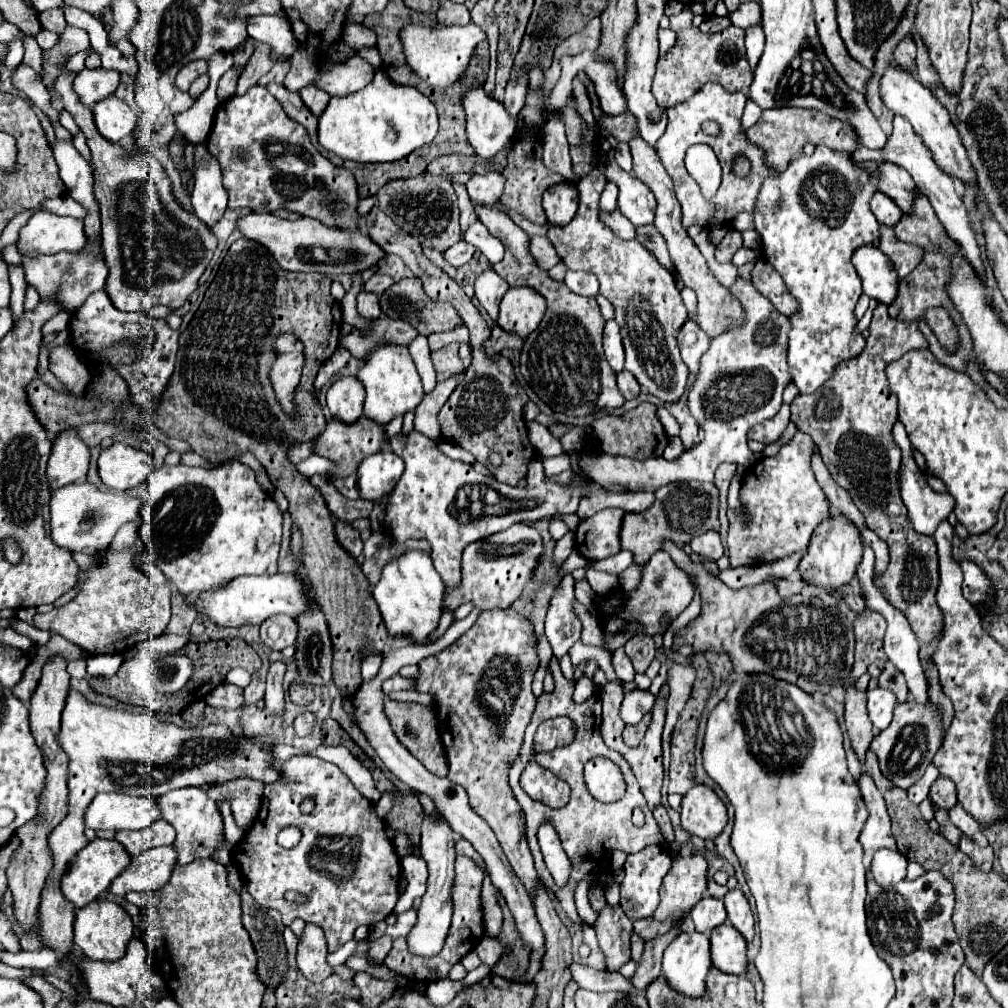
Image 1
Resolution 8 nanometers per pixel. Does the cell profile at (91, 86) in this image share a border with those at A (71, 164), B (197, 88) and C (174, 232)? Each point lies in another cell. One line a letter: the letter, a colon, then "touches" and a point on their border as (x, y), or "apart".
A: apart
B: apart
C: touches (78, 95)

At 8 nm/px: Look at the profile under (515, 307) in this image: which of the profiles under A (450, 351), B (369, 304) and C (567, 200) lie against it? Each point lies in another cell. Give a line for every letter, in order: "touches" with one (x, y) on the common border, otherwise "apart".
A: apart
B: apart
C: apart

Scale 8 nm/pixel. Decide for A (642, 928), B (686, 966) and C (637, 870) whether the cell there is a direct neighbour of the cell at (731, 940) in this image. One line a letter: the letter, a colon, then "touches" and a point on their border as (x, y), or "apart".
A: apart
B: touches (710, 950)
C: apart

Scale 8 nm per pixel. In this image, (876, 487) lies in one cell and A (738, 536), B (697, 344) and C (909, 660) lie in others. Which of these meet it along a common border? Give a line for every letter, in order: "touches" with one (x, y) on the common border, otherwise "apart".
A: touches (811, 437)
B: apart
C: touches (897, 609)

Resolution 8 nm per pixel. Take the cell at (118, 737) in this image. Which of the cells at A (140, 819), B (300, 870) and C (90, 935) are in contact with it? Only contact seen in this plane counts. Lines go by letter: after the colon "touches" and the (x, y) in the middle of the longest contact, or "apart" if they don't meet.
A: touches (113, 791)
B: touches (275, 778)
C: touches (72, 931)

